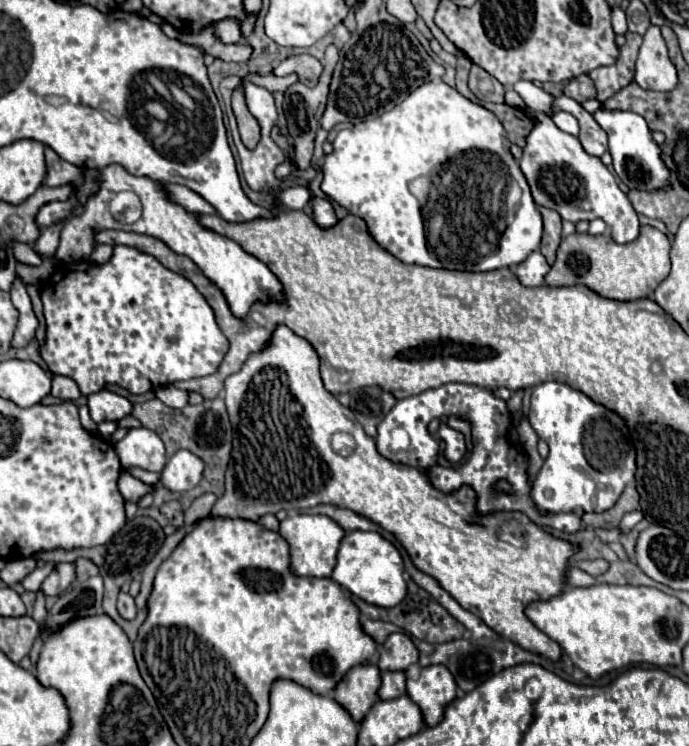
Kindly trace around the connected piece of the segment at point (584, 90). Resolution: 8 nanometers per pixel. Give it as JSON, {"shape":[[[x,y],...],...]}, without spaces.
{"shape":[[[579,75],[565,85],[565,95],[571,95],[575,101],[587,101],[595,97],[595,87],[589,75]]]}

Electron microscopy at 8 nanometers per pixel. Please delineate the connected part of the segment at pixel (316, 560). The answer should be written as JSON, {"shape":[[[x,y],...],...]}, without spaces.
{"shape":[[[289,515],[279,523],[279,535],[289,543],[291,569],[295,575],[331,577],[335,567],[335,555],[345,531],[325,515]]]}

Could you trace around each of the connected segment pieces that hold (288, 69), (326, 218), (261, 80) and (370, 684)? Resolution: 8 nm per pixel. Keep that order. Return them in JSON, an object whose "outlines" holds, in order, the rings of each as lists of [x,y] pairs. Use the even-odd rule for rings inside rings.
{"outlines":[[[[295,55],[295,57],[289,57],[285,59],[275,75],[289,75],[289,73],[297,73],[299,81],[303,81],[305,85],[315,85],[321,77],[321,71],[323,71],[323,65],[319,59],[315,59],[313,55]]],[[[315,199],[313,201],[313,215],[311,215],[317,225],[321,227],[331,227],[337,223],[337,217],[335,217],[335,211],[331,207],[331,203],[327,199]]],[[[247,75],[247,81],[253,81],[255,85],[261,85],[269,91],[285,91],[289,85],[295,83],[295,75],[289,77],[275,77],[275,75],[267,75],[267,77],[259,77],[259,75]]],[[[355,665],[341,679],[341,683],[337,683],[333,697],[351,713],[355,721],[361,721],[371,705],[377,701],[379,683],[381,679],[377,665]]]]}

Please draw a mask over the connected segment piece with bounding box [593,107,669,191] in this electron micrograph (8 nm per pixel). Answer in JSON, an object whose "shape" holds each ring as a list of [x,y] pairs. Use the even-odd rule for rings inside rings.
{"shape":[[[601,107],[593,113],[593,117],[601,125],[601,129],[609,135],[609,153],[613,157],[615,173],[629,189],[653,191],[653,189],[669,187],[669,171],[665,169],[665,165],[661,161],[659,145],[653,141],[651,131],[641,115],[637,115],[633,111],[609,111],[609,109]]]}

